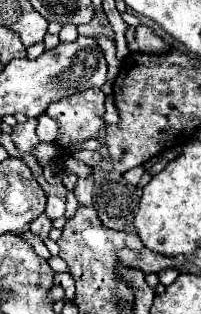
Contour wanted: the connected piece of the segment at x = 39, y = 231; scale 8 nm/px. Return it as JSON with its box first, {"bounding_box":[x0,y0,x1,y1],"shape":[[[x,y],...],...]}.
{"bounding_box":[30,213,52,241],"shape":[[[42,213],[36,221],[32,221],[32,225],[30,225],[32,235],[34,235],[34,237],[38,237],[40,241],[44,241],[44,239],[48,237],[50,229],[52,229],[52,221],[48,221],[48,217],[44,217],[44,213]]]}

